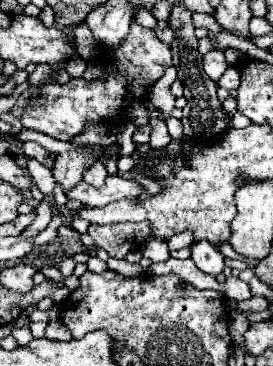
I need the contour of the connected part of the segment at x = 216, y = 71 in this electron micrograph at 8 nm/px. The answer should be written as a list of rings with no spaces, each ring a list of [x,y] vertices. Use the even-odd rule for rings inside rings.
[[[217,50],[206,53],[202,63],[204,63],[204,71],[206,71],[206,75],[208,75],[212,81],[218,81],[218,79],[224,75],[224,71],[229,67],[225,61],[224,52]]]

